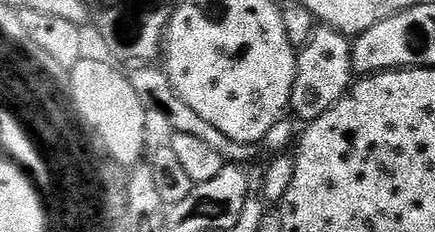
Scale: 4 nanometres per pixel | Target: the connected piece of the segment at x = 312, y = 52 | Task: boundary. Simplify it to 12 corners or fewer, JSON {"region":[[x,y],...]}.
{"region":[[320,25],[299,46],[291,112],[326,115],[354,84],[352,41]]}

